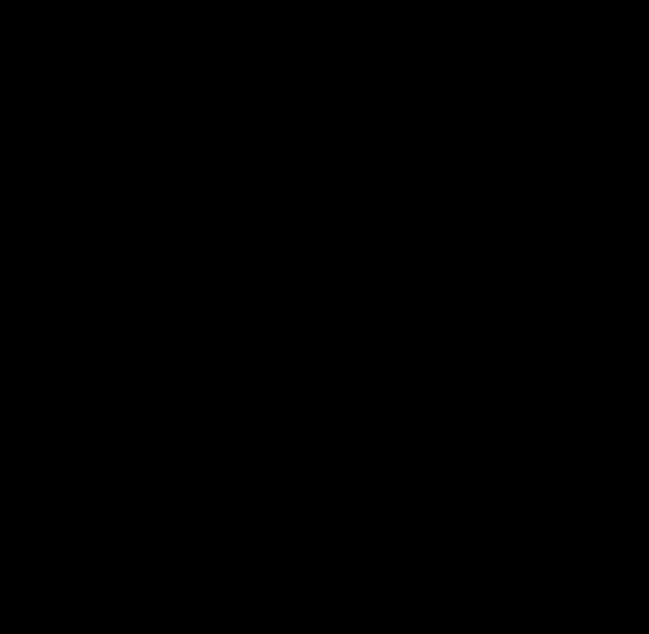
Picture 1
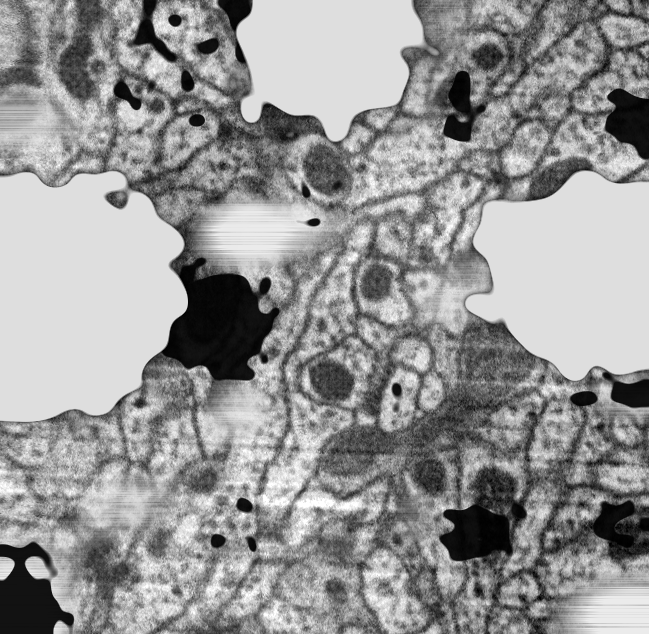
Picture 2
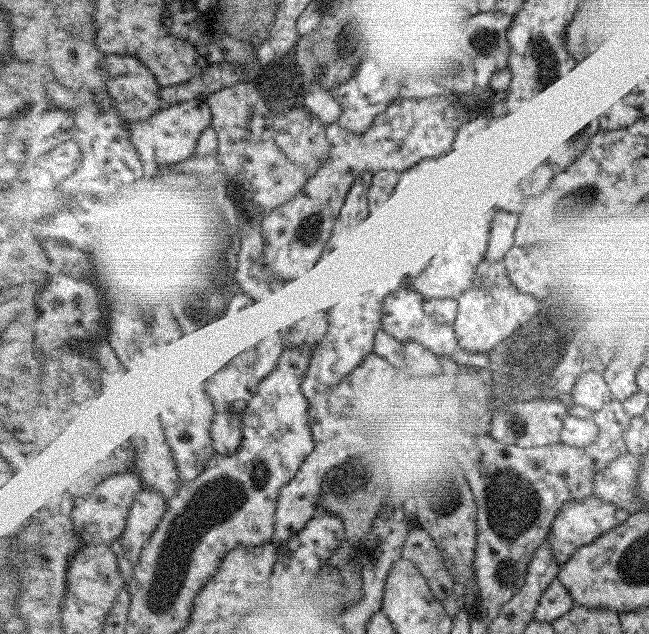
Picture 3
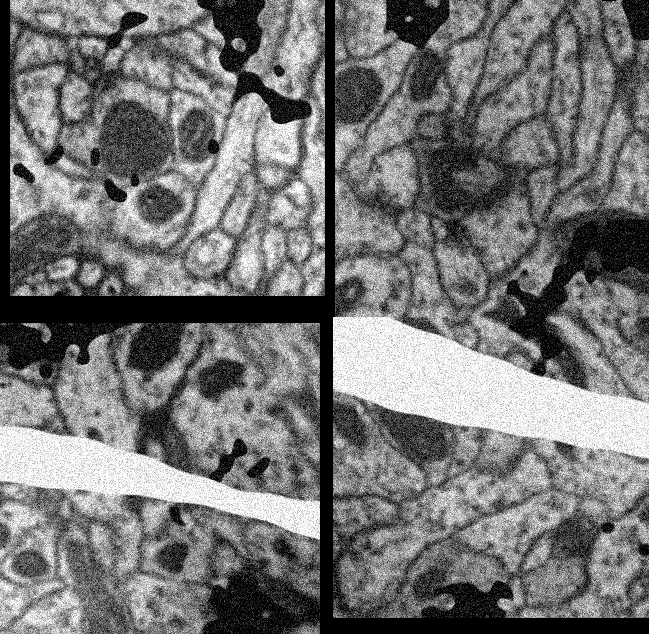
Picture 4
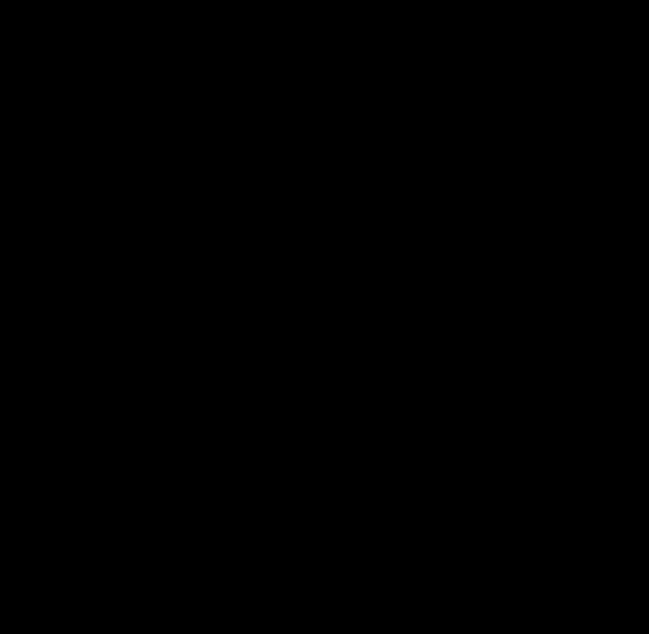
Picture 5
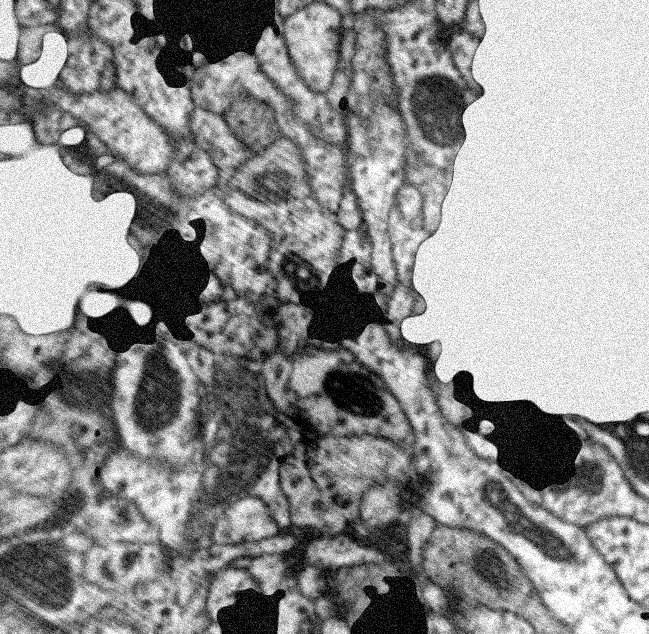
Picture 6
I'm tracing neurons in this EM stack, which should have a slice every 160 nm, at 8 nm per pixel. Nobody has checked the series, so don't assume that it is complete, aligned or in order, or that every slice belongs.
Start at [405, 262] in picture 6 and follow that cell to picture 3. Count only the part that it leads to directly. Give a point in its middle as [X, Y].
[518, 491]

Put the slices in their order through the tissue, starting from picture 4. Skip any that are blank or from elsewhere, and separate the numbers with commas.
4, 6, 3, 2

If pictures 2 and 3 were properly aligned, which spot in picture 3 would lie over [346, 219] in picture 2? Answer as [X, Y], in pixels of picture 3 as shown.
[333, 201]

